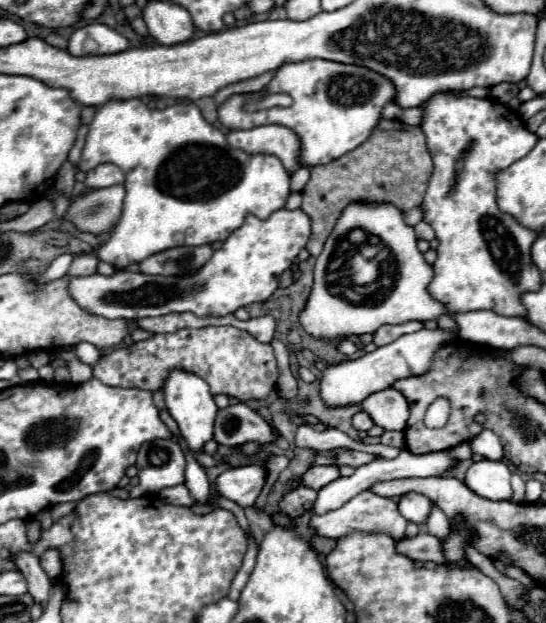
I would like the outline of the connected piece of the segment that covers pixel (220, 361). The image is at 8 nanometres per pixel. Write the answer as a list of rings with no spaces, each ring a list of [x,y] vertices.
[[[185,327],[175,333],[153,335],[129,347],[119,347],[101,355],[91,369],[93,375],[97,375],[97,379],[105,385],[137,387],[151,393],[163,389],[167,375],[173,369],[181,369],[207,381],[211,393],[223,393],[239,401],[265,401],[275,391],[275,383],[279,379],[279,365],[271,345],[259,343],[247,331],[235,327]]]

